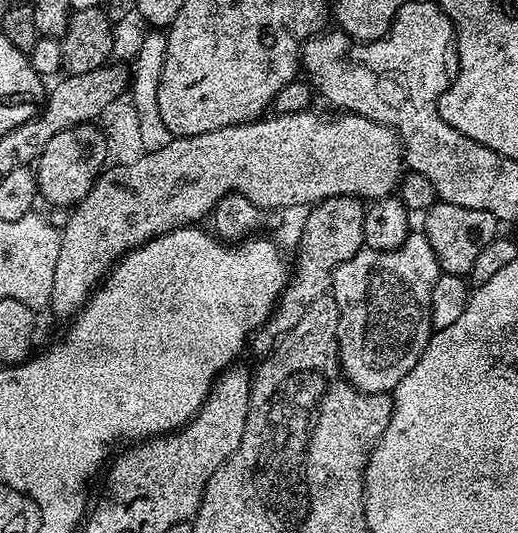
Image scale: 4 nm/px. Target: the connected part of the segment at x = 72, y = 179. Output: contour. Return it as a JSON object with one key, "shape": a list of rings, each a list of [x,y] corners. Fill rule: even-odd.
{"shape":[[[95,122],[79,123],[70,129],[62,129],[62,133],[54,133],[34,164],[39,198],[43,202],[45,199],[49,208],[75,207],[86,193],[90,193],[94,181],[105,170],[106,161],[106,137]]]}

